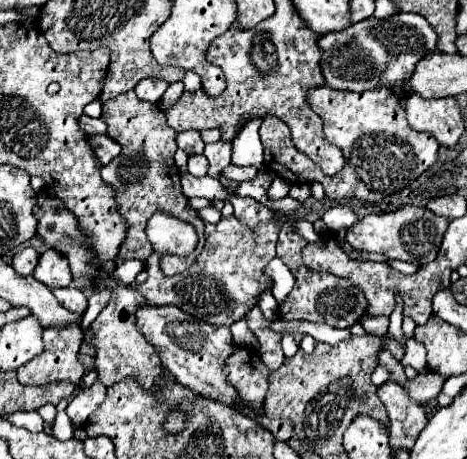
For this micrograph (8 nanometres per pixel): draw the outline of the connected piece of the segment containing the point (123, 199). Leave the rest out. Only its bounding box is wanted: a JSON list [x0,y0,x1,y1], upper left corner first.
[101,91,205,276]

